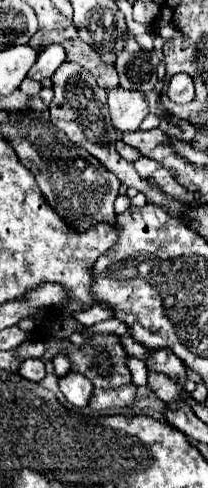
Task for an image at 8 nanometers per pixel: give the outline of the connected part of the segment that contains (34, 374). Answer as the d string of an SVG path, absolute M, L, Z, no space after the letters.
M25 359L19 365L19 375L31 381L41 381L45 377L45 365L41 359Z

